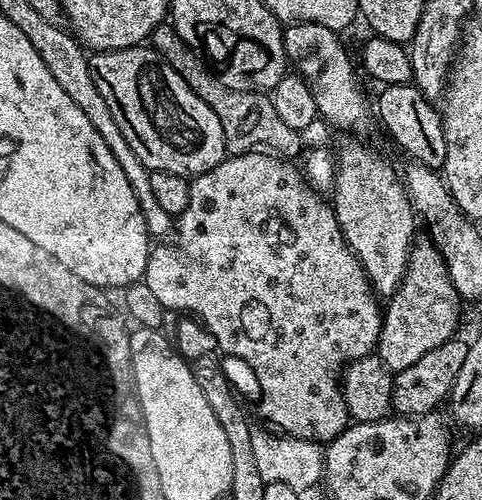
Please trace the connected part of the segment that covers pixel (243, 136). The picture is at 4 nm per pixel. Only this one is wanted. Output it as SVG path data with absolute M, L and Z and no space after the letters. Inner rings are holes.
M166 22L158 26L152 34L151 47L154 52L158 52L164 58L167 66L171 66L171 70L175 70L175 74L179 74L179 78L183 78L183 82L187 82L187 86L191 86L191 90L199 94L199 98L203 98L203 102L207 102L207 106L211 106L211 110L215 110L219 118L219 126L223 126L225 151L228 155L242 156L258 150L264 150L282 158L297 158L302 155L302 133L296 128L287 126L287 122L279 118L279 113L273 105L272 95L261 90L236 92L233 88L224 88L213 77L214 69L198 53L189 49L187 42L179 38L172 23Z

